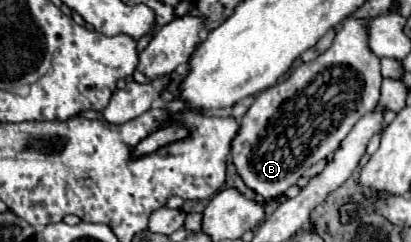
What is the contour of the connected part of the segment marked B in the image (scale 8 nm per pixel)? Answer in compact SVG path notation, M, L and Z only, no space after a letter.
M348 16L324 54L258 94L232 142L234 166L250 190L264 198L284 194L304 170L334 154L354 122L376 108L382 76L380 58L368 46L368 24L368 18Z

